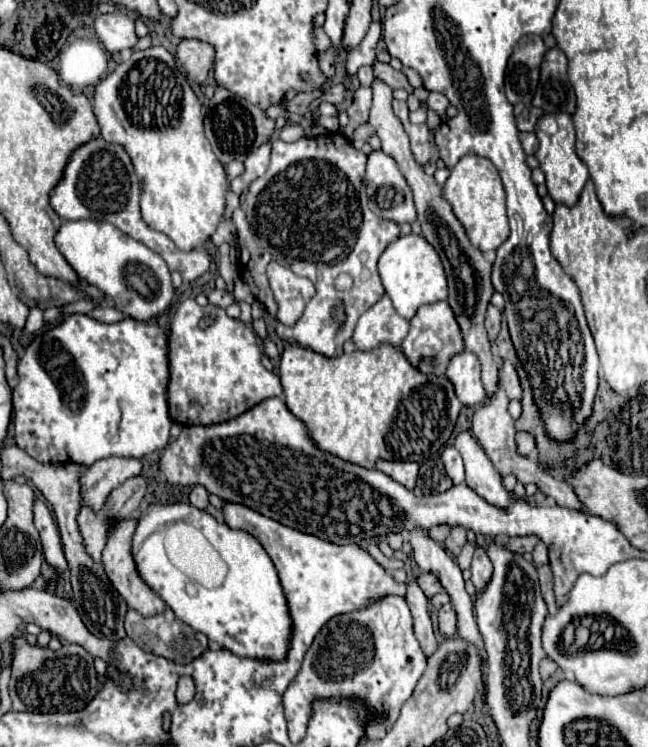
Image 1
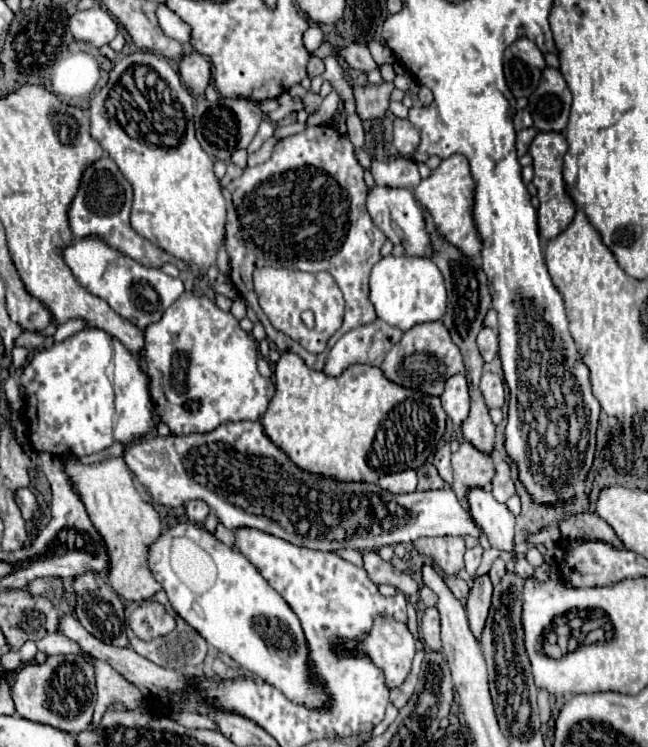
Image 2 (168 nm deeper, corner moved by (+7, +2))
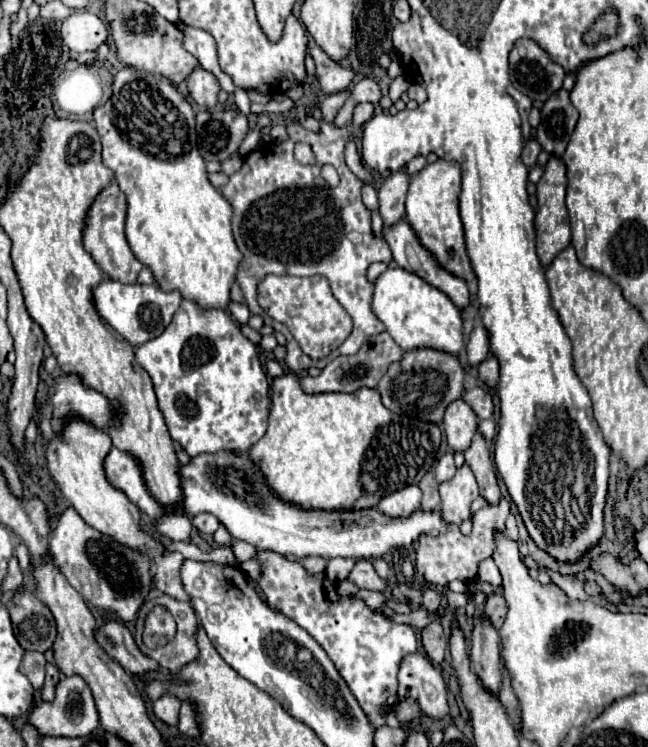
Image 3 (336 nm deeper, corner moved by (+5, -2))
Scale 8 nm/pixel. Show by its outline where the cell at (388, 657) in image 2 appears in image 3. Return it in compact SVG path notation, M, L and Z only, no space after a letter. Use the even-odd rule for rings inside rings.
M422 654L404 656L398 672L398 696L416 698L430 718L442 718L448 712L446 686L440 670Z

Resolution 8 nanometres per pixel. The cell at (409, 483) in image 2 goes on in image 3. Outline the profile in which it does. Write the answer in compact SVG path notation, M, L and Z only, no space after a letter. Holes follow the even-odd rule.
M412 484L408 488L384 496L384 500L380 500L378 504L378 510L388 516L408 516L420 508L420 498L422 498L422 490L416 484Z

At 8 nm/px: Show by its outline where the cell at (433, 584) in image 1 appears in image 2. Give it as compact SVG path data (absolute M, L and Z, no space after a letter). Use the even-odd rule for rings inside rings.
M364 552L364 570L368 572L368 578L374 584L390 584L406 596L416 594L420 588L410 574L396 570L390 562L384 562L376 552Z

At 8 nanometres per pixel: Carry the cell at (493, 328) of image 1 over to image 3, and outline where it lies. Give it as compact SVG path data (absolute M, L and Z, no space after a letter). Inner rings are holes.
M492 352L486 356L484 362L480 362L478 366L478 372L480 372L480 378L482 382L486 382L490 388L494 388L498 384L498 364L496 364L496 356L492 356Z

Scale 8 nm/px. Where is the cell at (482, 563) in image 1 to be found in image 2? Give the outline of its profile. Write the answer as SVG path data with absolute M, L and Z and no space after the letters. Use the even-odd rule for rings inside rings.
M480 576L476 578L470 596L468 596L468 604L466 604L466 614L468 614L468 622L470 622L470 630L476 636L476 640L480 640L488 612L490 612L490 604L492 604L492 584L488 576Z

